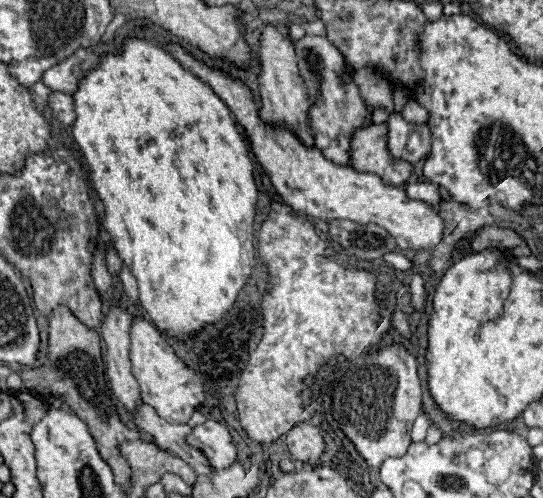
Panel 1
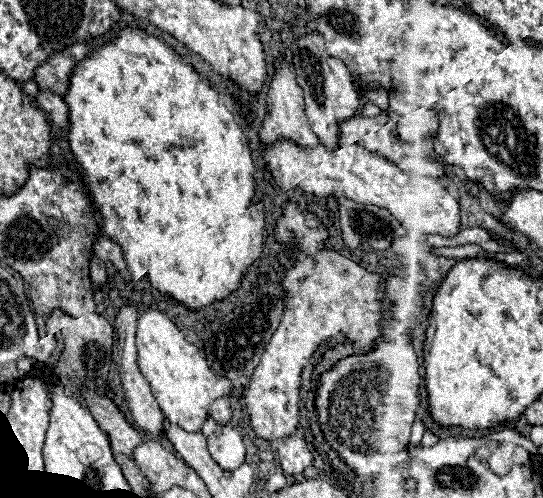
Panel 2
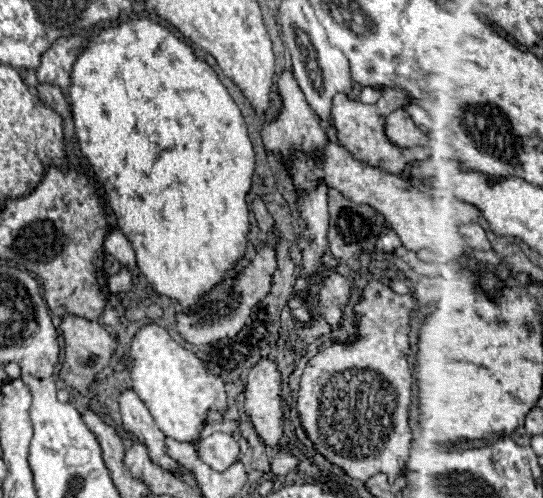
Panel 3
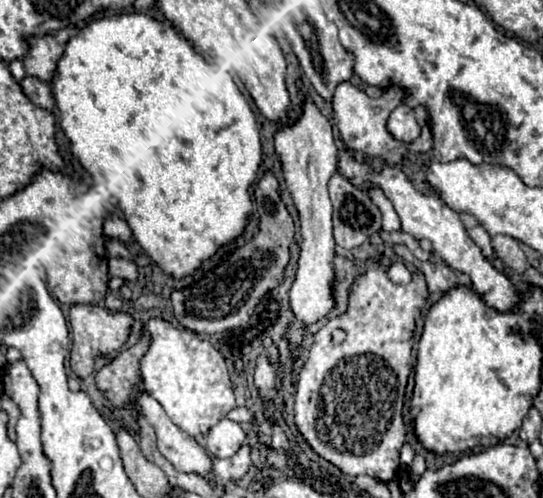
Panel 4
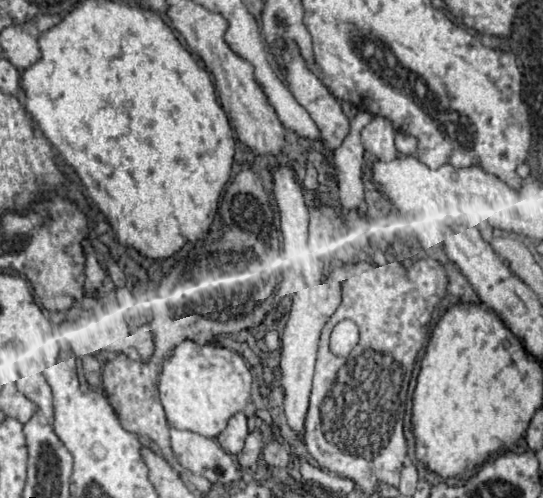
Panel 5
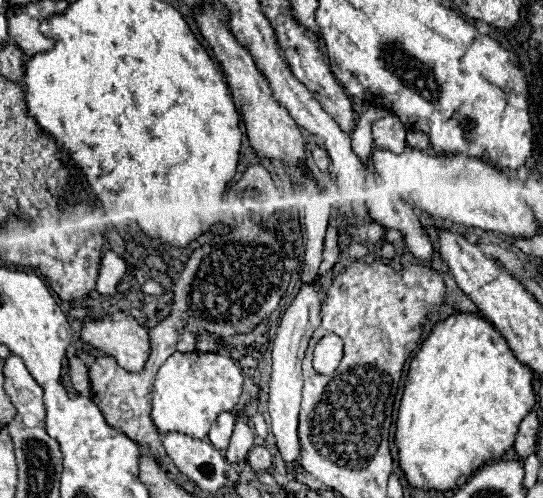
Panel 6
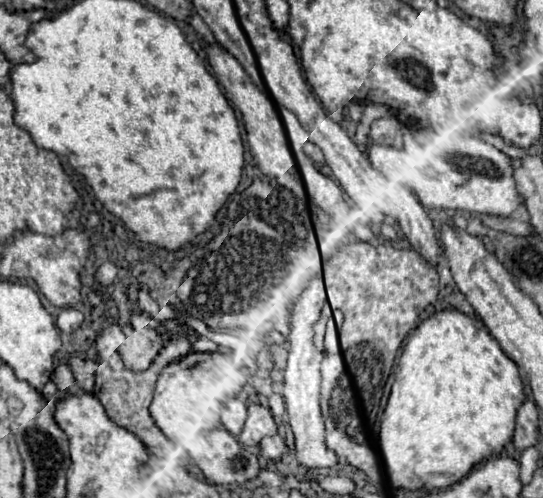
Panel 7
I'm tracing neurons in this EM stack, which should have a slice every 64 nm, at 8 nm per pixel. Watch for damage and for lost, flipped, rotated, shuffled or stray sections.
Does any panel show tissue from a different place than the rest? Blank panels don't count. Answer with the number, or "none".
none

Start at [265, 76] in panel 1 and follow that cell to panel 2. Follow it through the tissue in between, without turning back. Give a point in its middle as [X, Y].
[287, 121]

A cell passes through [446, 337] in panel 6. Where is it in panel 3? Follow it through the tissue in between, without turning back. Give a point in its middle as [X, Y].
[480, 365]

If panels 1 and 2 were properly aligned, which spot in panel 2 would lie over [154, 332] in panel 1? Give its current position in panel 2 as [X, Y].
[163, 318]

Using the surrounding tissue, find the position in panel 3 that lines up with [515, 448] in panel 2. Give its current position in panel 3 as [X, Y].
[515, 454]

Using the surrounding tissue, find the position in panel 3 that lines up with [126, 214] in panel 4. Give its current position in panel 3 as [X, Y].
[124, 227]

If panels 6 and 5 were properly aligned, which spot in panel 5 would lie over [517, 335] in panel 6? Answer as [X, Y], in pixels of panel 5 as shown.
[524, 336]

